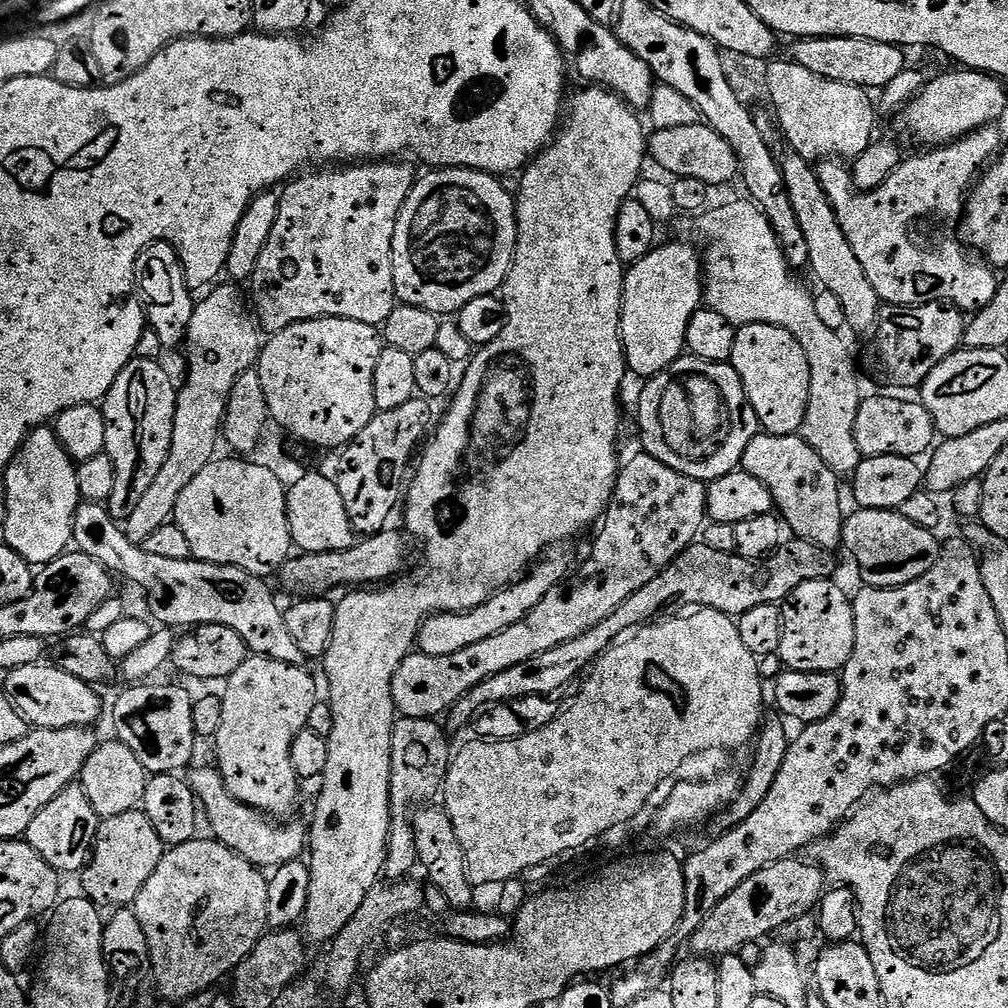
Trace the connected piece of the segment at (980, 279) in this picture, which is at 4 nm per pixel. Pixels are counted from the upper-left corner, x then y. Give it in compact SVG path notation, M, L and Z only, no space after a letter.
M996 126L979 128L969 136L953 140L951 144L942 144L931 150L921 151L924 152L921 156L912 156L909 160L908 157L901 159L894 174L890 174L890 178L886 178L886 182L882 182L882 186L878 186L873 192L854 191L852 174L847 163L835 158L826 159L819 165L822 190L826 190L826 198L830 198L832 209L838 218L838 226L842 226L846 242L850 242L858 262L862 262L862 270L866 270L866 278L870 278L870 286L874 286L878 298L885 305L910 308L917 304L943 302L955 304L965 314L975 314L990 306L990 302L994 302L996 292L1000 288L1000 280L995 276L997 273L993 265L985 262L979 255L973 254L967 247L964 249L960 244L940 244L937 248L915 244L912 241L911 228L927 216L959 217L965 211L970 189L977 183L985 165L1001 151L998 129Z

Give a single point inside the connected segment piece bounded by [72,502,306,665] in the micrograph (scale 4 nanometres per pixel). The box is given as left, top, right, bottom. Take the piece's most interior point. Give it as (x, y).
(184, 594)

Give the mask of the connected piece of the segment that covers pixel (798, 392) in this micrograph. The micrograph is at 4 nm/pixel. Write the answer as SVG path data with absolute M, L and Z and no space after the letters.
M742 324L736 329L732 369L742 378L746 398L761 429L775 436L795 436L806 418L810 398L810 362L790 330L769 324Z

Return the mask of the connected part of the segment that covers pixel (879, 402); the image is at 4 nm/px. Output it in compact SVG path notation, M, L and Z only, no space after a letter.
M868 395L861 399L858 418L854 418L854 440L858 442L861 457L915 457L916 452L927 453L937 443L936 423L933 422L931 414L924 409L923 403L913 400L899 400L896 396Z

